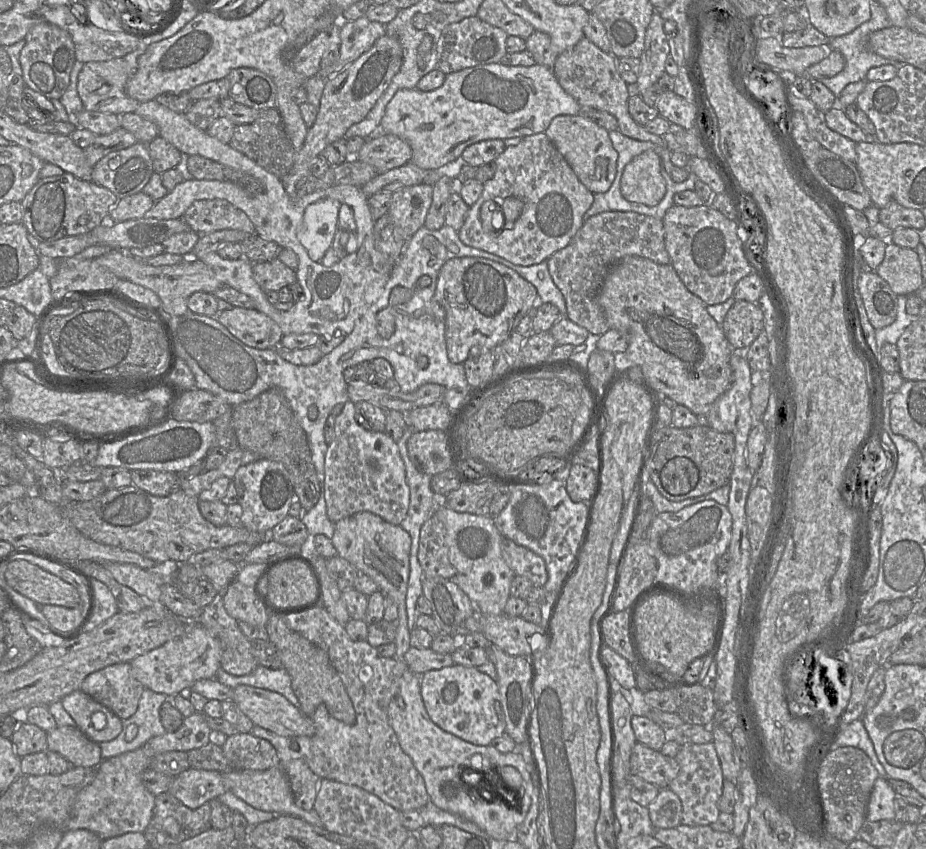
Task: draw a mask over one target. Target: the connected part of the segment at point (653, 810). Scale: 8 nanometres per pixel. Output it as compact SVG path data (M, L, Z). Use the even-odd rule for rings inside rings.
M669 788L660 789L647 808L655 829L669 829L681 824L682 804L679 797Z

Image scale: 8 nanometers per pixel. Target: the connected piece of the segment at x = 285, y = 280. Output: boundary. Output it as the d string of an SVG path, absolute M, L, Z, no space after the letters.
M279 258L253 264L253 277L264 291L279 291L297 282L296 271L286 266Z

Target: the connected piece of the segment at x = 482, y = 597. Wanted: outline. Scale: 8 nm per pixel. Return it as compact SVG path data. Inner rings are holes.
M437 506L435 514L445 526L449 560L456 569L454 579L449 580L455 581L481 615L504 613L511 617L521 617L528 604L525 599L510 596L515 573L502 557L503 536L495 525L494 517L459 513L447 506Z

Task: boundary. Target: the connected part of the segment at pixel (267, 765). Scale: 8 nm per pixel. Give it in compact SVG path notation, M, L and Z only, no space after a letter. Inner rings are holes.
M237 733L221 746L229 768L263 771L280 765L275 747L252 733Z

